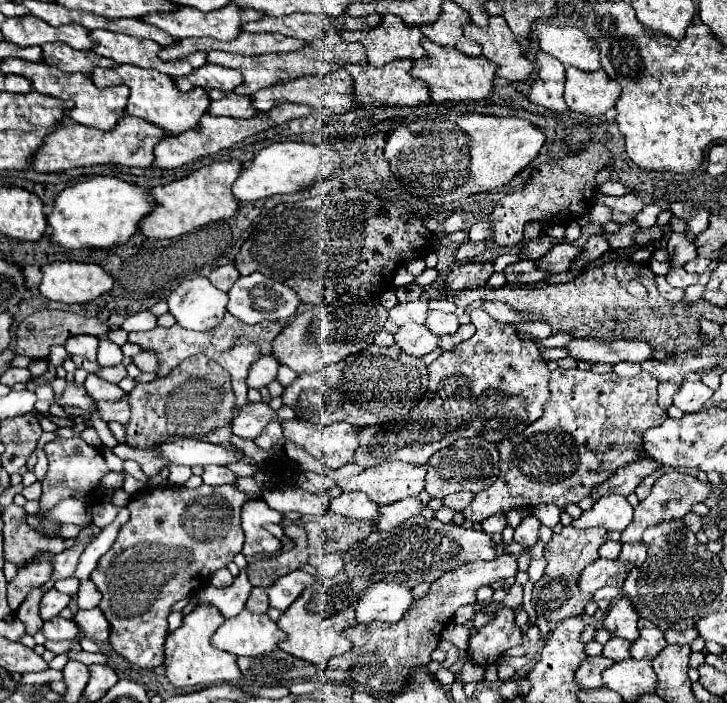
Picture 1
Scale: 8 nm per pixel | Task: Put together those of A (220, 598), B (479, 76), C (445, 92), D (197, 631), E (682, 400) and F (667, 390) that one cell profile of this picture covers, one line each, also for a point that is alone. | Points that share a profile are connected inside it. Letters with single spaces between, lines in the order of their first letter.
A
B C
D
E
F

